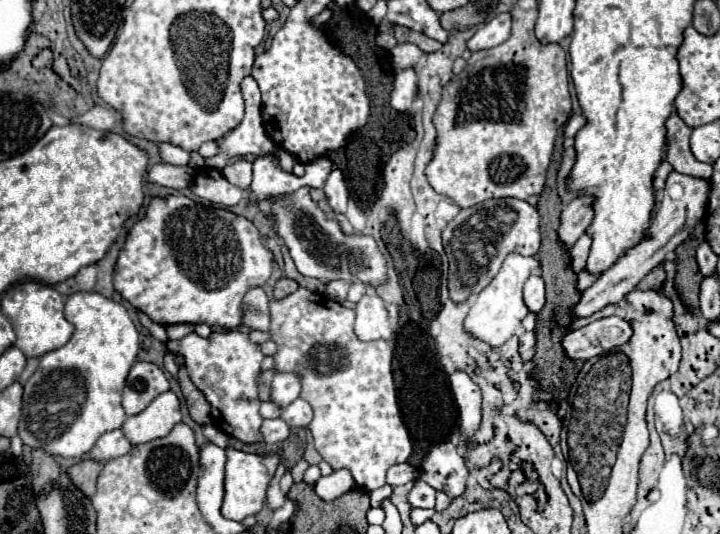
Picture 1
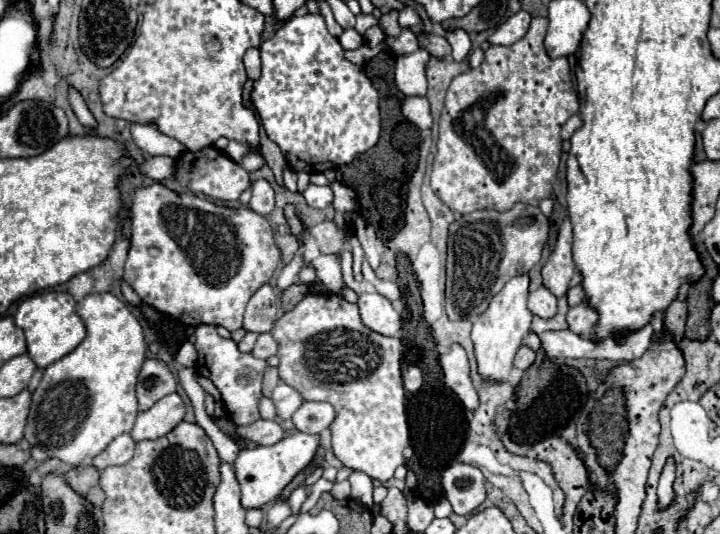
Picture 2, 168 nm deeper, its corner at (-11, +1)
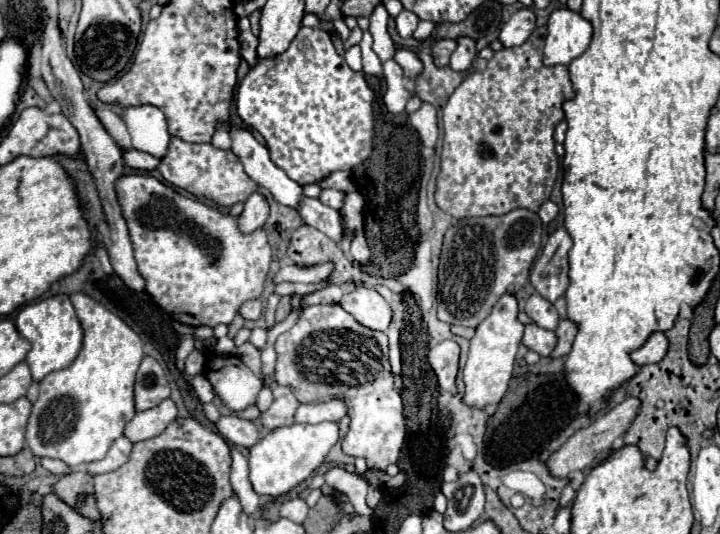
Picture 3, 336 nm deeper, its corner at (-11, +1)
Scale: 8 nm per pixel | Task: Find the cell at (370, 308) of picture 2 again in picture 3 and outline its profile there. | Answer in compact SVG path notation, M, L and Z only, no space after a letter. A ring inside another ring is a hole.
M354 288L352 292L344 294L340 300L340 306L350 312L356 322L364 324L366 328L386 332L392 312L386 304L386 300L374 290L374 288Z

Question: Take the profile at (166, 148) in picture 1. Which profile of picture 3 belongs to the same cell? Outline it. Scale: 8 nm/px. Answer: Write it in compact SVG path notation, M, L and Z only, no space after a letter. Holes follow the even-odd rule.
M152 104L124 108L120 118L128 128L134 150L146 152L156 158L162 158L166 154L170 134L166 128L164 112L160 112L160 108Z

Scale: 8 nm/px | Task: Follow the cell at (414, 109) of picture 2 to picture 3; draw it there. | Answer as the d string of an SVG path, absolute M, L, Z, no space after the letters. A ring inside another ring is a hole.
M422 104L420 110L416 110L414 114L410 114L410 124L416 128L416 132L420 134L422 142L428 148L436 146L438 140L438 126L436 126L436 108L432 104Z

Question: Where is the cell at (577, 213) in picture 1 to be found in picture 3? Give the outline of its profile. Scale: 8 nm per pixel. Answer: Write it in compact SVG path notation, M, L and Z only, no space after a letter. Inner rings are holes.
M558 228L550 234L546 248L530 270L530 282L542 298L554 302L564 296L568 288L568 250L572 248L572 238L564 228ZM548 272L546 278L540 274Z

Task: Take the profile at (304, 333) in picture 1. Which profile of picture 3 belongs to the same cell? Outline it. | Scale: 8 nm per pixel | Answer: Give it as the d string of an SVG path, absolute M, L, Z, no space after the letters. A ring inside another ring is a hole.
M338 304L308 306L304 308L300 320L288 332L278 336L276 354L276 382L280 386L288 386L298 402L300 398L340 398L346 402L348 416L352 418L350 430L342 442L342 450L346 454L362 456L370 468L378 470L386 470L386 466L394 462L392 458L398 458L406 439L406 424L402 416L402 398L394 388L394 376L390 372L388 336L384 332L364 328Z

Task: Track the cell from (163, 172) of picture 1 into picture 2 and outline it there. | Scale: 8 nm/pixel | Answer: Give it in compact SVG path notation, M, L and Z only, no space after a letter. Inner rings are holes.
M154 156L140 166L140 172L158 182L166 180L166 178L174 178L176 176L176 160L168 158L168 156Z

